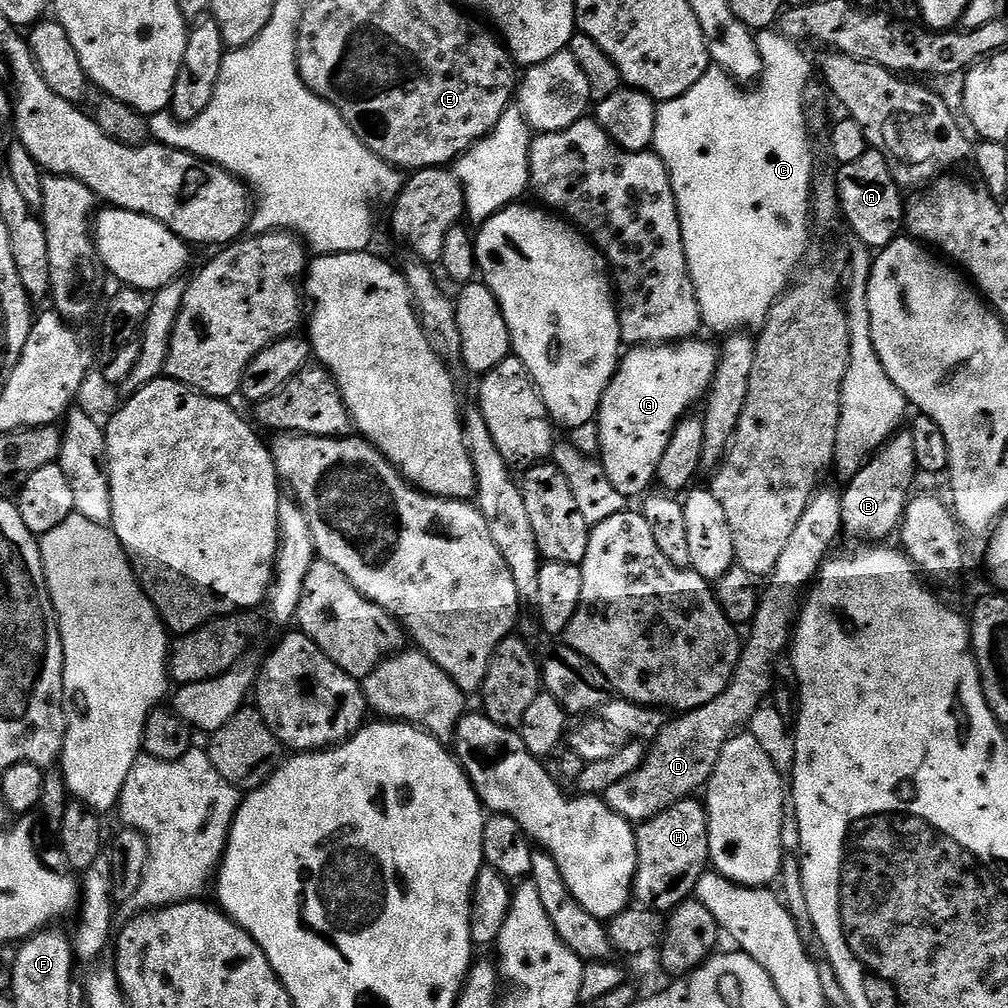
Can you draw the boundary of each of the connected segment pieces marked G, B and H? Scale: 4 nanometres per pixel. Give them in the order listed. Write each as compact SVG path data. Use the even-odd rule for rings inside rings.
M676 342L673 344L662 344L659 346L632 346L623 353L620 366L617 368L614 378L610 382L610 386L606 390L606 394L600 403L600 414L598 423L600 425L600 450L599 459L602 461L606 474L610 474L610 482L614 482L614 486L618 486L618 490L622 490L622 494L629 498L639 497L641 494L647 493L653 487L654 481L657 479L656 471L662 462L662 454L666 454L666 446L672 437L672 431L676 425L684 419L685 415L693 411L692 408L696 403L703 401L707 397L712 386L712 373L714 371L713 357L704 356L704 352L700 348L695 348L692 342Z
M901 430L893 434L886 443L877 448L867 464L855 469L848 489L843 489L842 502L843 531L848 532L856 542L884 542L888 535L899 529L900 521L909 500L914 495L912 483L918 477L914 456L914 438L911 431Z
M696 798L679 800L636 828L638 866L634 896L643 907L667 913L695 893L700 875L709 867L708 814Z

